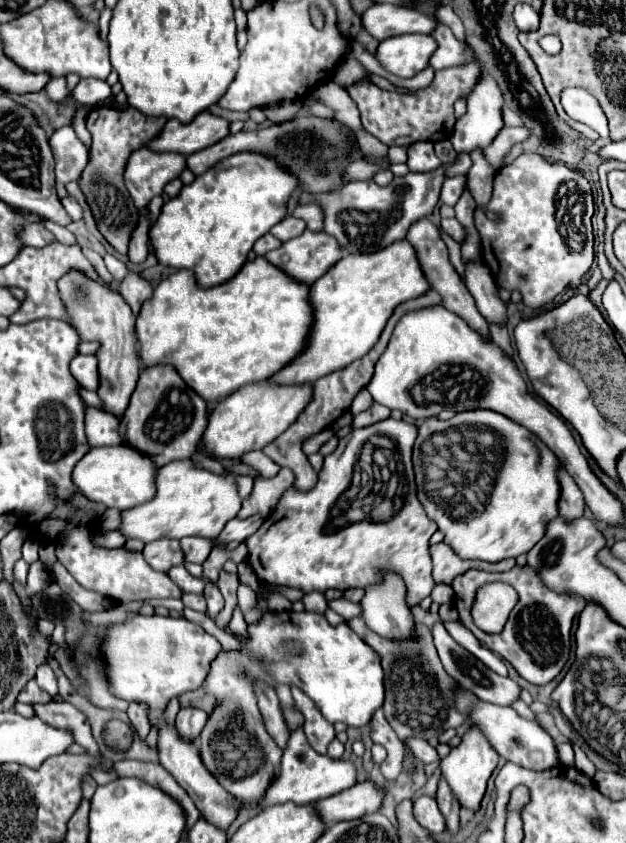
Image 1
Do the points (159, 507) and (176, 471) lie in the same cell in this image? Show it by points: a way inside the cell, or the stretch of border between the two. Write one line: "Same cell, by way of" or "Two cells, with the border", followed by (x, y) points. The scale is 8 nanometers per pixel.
Same cell, by way of (170, 507), (183, 480)

